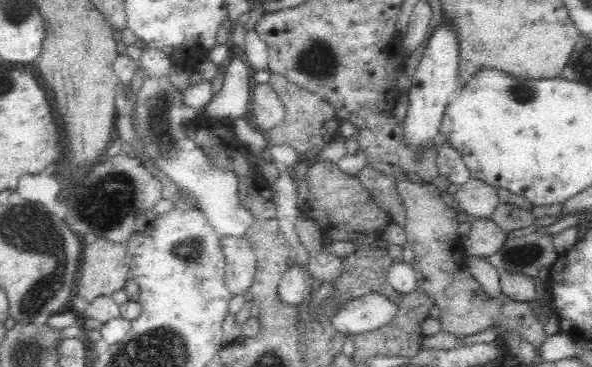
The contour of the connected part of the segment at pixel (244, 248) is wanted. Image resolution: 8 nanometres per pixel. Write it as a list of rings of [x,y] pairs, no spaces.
[[[246,236],[220,237],[219,245],[224,256],[224,279],[234,295],[249,294],[256,269],[256,253]]]

